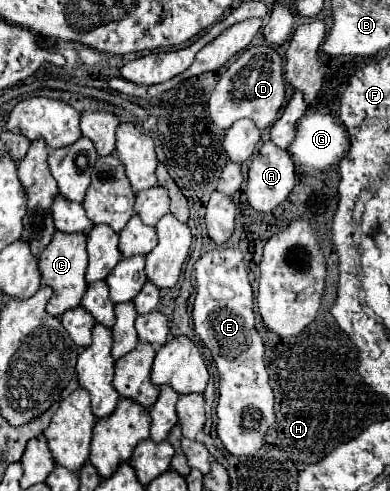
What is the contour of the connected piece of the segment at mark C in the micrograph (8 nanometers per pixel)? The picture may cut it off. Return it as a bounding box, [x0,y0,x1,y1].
[39,232,87,316]

